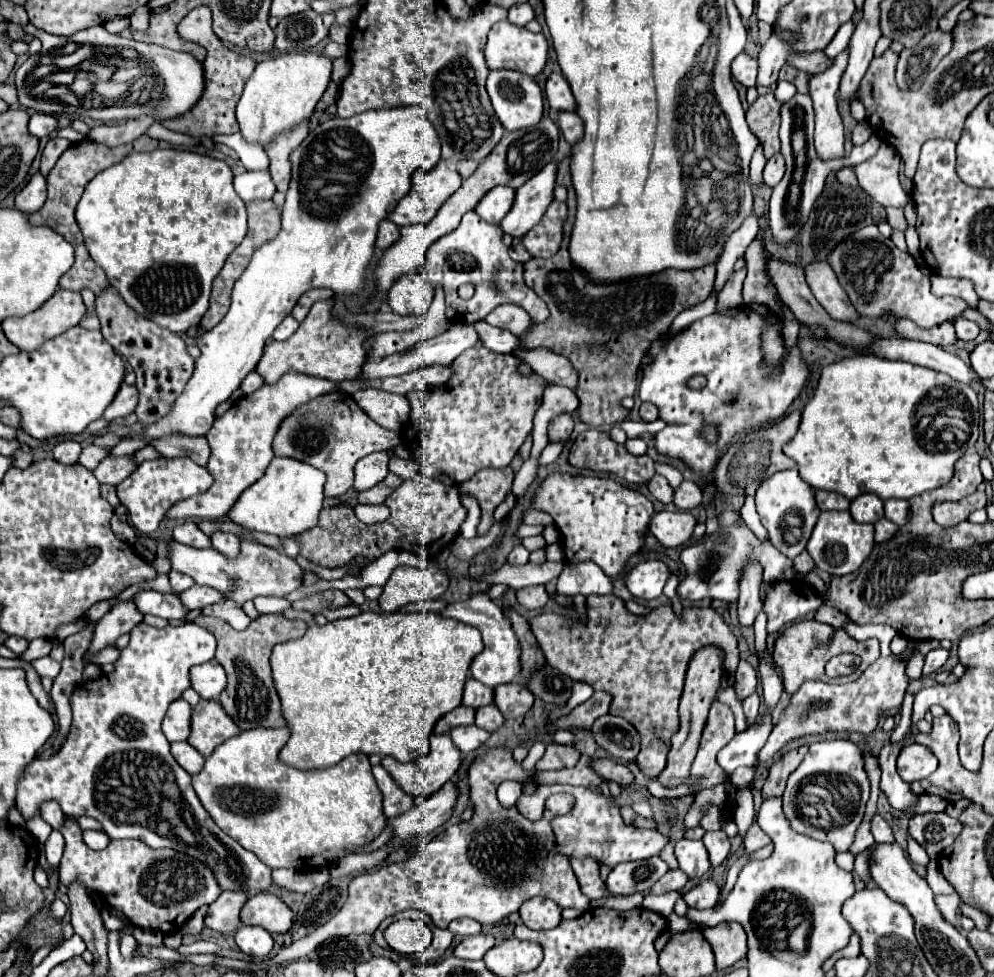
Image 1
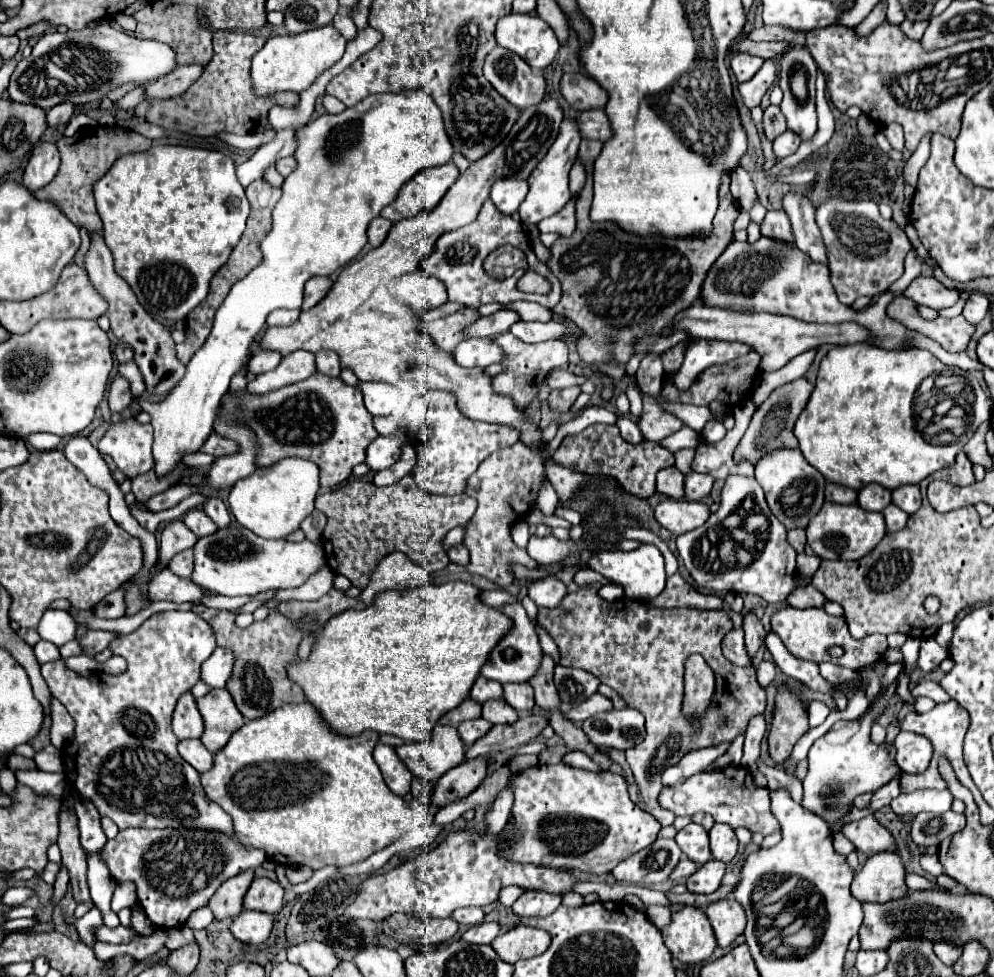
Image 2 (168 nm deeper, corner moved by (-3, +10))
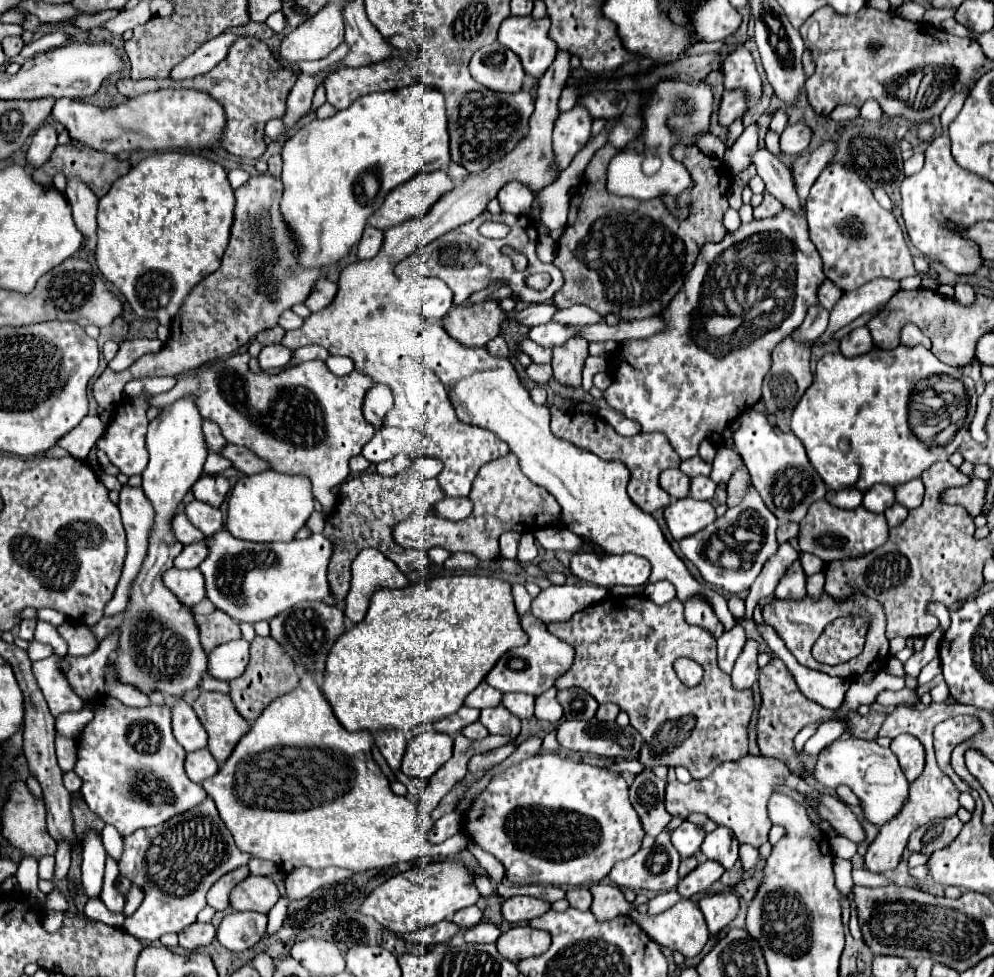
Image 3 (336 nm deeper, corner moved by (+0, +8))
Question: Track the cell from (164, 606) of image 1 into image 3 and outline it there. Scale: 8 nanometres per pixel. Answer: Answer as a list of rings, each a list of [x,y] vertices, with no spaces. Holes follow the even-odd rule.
[[[171,567],[163,573],[163,581],[187,607],[193,607],[205,597],[205,583],[203,583],[203,575],[199,573],[199,569],[179,571]]]

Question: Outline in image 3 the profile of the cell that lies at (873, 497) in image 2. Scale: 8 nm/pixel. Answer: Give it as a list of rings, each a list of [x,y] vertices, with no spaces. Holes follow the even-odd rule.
[[[873,485],[869,491],[865,491],[863,497],[863,507],[873,513],[883,513],[893,503],[895,503],[895,493],[893,487],[889,485]]]

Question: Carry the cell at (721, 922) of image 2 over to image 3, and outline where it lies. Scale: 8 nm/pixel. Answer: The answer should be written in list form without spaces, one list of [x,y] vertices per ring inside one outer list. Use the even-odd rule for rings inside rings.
[[[723,891],[723,893],[715,893],[713,897],[701,899],[699,907],[705,915],[709,931],[719,933],[721,929],[725,929],[735,919],[737,909],[739,909],[739,899],[735,893]]]

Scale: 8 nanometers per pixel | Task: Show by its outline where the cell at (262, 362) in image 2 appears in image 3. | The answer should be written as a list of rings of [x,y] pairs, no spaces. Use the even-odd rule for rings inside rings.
[[[281,343],[279,345],[267,345],[259,353],[259,365],[263,371],[279,369],[279,367],[285,367],[291,357],[293,357],[293,351],[289,351],[285,345],[281,345]]]

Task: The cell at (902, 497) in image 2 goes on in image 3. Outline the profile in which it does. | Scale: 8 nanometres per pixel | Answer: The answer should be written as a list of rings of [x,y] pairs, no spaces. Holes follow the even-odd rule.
[[[913,479],[913,481],[907,481],[907,483],[895,487],[897,503],[905,505],[907,509],[919,507],[923,501],[923,495],[925,495],[925,487],[923,487],[921,479]]]

